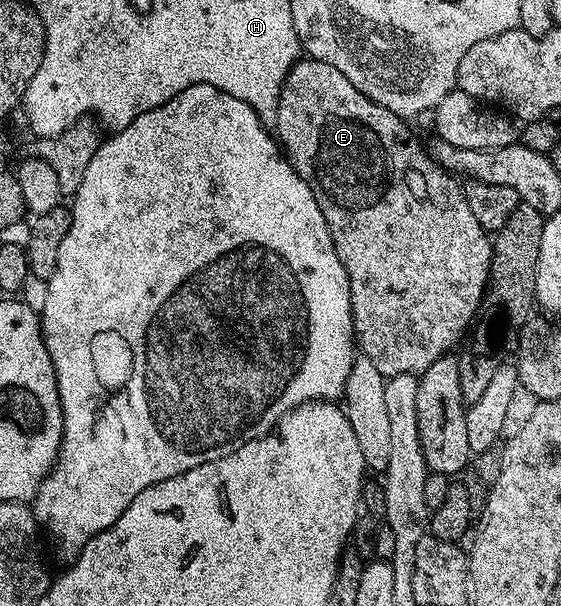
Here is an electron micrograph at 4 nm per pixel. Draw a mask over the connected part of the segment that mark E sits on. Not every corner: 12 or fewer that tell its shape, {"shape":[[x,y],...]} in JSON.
{"shape":[[301,58],[274,135],[350,281],[359,354],[469,334],[492,239],[405,120]]}

